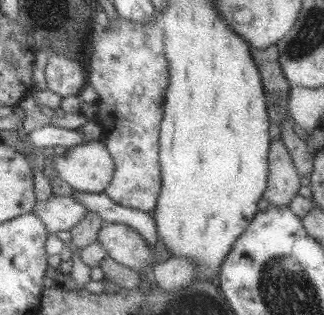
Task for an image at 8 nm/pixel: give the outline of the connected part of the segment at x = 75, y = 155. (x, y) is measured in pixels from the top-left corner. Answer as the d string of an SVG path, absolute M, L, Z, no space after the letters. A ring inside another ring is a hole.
M102 139L64 150L54 163L59 177L73 189L83 192L106 191L116 171L114 156Z

